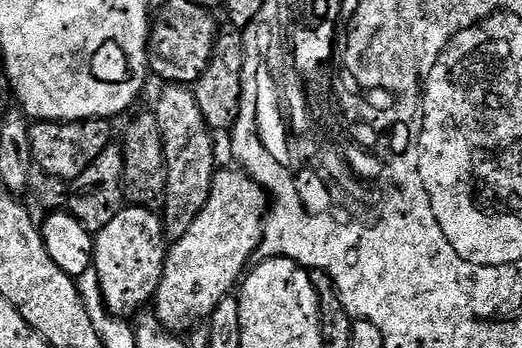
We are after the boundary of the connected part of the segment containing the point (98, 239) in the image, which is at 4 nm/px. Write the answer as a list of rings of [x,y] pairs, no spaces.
[[[125,205],[118,216],[106,224],[106,228],[95,231],[94,267],[101,282],[105,307],[110,314],[135,315],[145,309],[146,302],[151,303],[155,299],[164,271],[165,253],[166,235],[161,215],[146,206]]]

